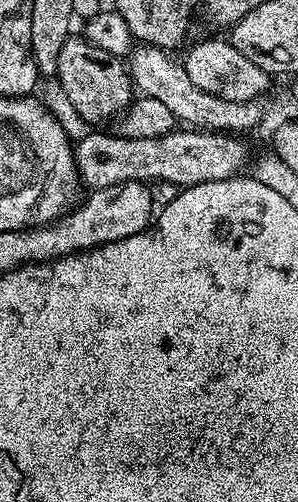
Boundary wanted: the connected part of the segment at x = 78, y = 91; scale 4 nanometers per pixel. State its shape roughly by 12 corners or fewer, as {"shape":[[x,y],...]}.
{"shape":[[70,37],[55,78],[92,125],[134,98],[125,60]]}

